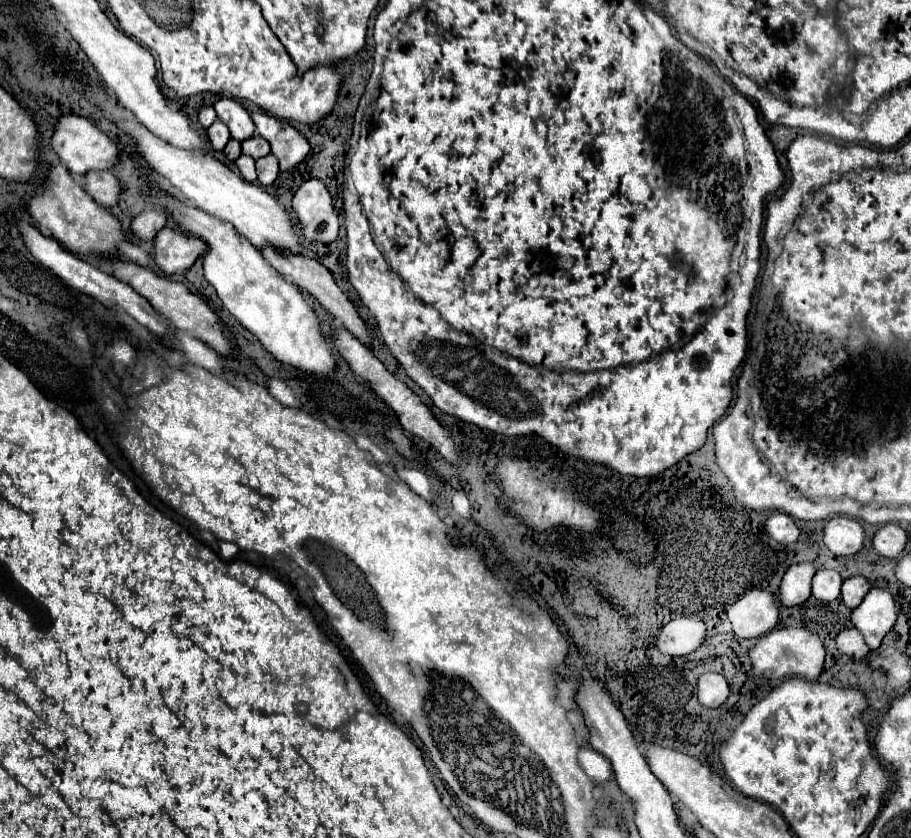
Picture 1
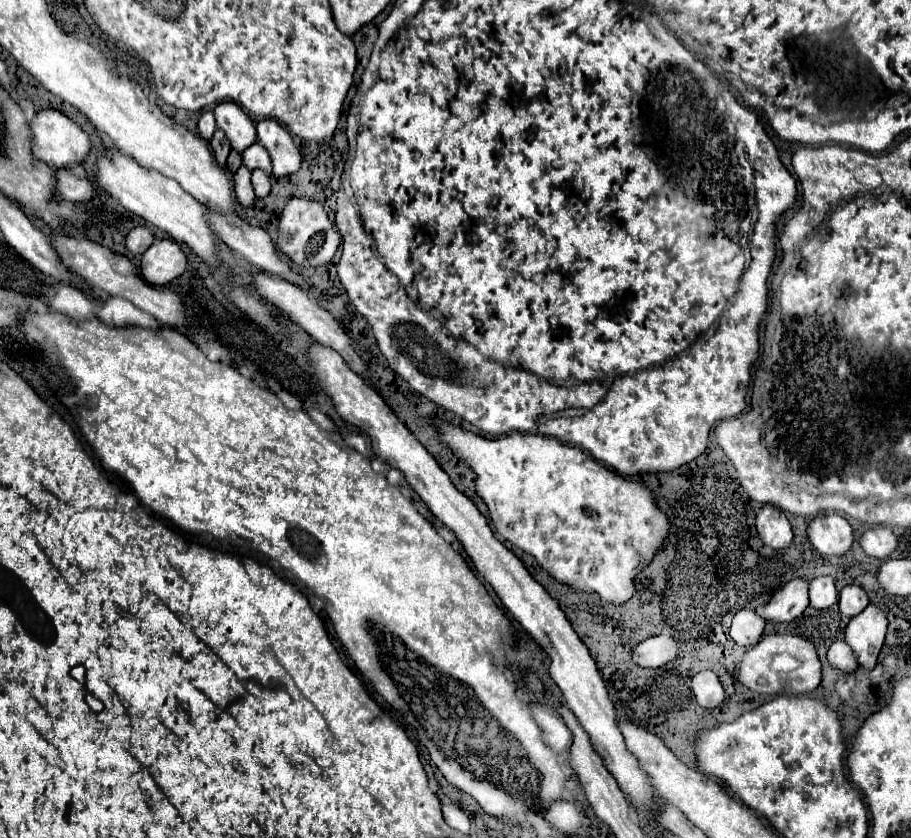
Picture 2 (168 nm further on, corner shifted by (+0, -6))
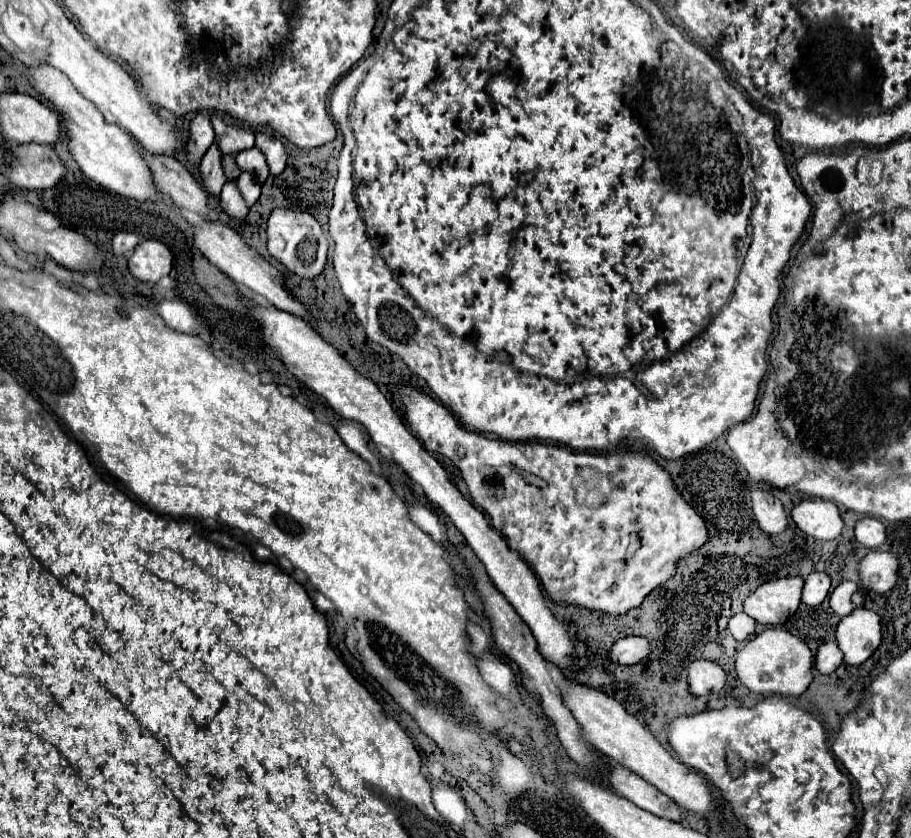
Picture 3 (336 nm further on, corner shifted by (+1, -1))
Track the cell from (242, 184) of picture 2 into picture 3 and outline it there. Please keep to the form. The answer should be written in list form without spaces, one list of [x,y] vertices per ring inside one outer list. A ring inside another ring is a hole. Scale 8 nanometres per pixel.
[[[235,181],[225,183],[219,205],[221,205],[221,209],[223,209],[231,219],[235,219],[235,221],[245,219],[245,215],[247,215],[247,211],[249,211],[249,209],[245,207],[245,201],[241,199],[241,195],[239,195],[239,191],[237,191]]]

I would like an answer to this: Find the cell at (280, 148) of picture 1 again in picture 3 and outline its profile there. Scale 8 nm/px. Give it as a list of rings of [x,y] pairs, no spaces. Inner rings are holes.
[[[261,131],[255,133],[255,147],[261,149],[261,153],[265,155],[271,175],[279,175],[285,169],[289,153],[273,133],[261,133]]]

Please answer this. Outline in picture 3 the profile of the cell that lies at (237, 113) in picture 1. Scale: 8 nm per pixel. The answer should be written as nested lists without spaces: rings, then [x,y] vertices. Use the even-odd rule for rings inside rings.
[[[213,113],[211,125],[215,129],[215,143],[219,145],[219,151],[223,155],[237,155],[237,153],[253,147],[253,141],[255,141],[253,131],[233,125],[223,115]]]

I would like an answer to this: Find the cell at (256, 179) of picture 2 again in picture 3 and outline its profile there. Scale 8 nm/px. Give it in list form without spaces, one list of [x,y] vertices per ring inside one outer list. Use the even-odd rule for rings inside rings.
[[[241,173],[241,175],[239,175],[237,187],[239,187],[239,193],[243,195],[243,199],[245,199],[245,203],[247,203],[249,207],[251,207],[251,205],[259,199],[259,195],[261,195],[261,183],[257,183],[257,181],[253,179],[253,175],[249,175],[249,173]]]

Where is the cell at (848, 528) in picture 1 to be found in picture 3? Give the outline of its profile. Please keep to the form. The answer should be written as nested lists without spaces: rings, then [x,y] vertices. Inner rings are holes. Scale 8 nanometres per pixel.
[[[803,499],[791,509],[791,519],[805,533],[821,541],[831,541],[841,535],[843,521],[839,509],[831,501]]]

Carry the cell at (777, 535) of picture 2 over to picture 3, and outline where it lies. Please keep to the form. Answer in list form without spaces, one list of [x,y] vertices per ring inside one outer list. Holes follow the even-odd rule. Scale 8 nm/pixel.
[[[753,489],[751,501],[753,501],[753,515],[755,515],[761,531],[765,531],[767,535],[777,535],[777,533],[785,531],[787,515],[777,497],[773,497],[769,491]]]

